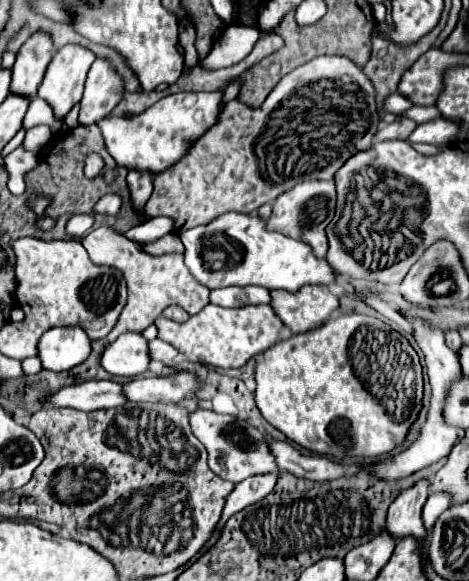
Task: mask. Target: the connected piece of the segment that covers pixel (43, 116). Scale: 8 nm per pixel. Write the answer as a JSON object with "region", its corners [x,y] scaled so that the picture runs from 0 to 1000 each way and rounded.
{"region":[[[72,169],[64,186],[60,186],[60,196],[53,198],[47,210],[47,220],[53,224],[64,222],[64,217],[77,217],[83,213],[102,213],[102,217],[115,217],[115,189],[111,182],[90,172],[90,169]]]}

